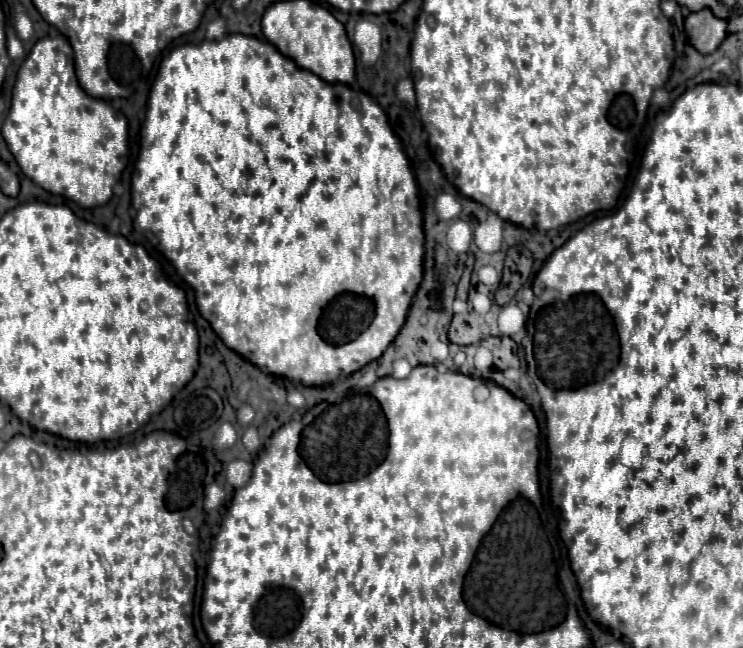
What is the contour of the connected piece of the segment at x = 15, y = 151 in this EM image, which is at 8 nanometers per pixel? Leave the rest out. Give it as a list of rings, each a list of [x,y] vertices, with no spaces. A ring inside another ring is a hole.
[[[62,36],[38,40],[24,64],[20,66],[12,92],[12,106],[2,126],[2,136],[26,178],[30,178],[52,194],[76,202],[82,208],[106,204],[112,196],[114,184],[118,182],[126,166],[126,118],[122,114],[116,114],[104,100],[92,98],[84,90],[80,90],[80,84],[74,74],[74,52],[70,48],[70,42]]]

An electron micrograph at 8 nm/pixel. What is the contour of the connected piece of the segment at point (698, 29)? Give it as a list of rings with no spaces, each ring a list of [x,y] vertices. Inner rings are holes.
[[[700,10],[684,20],[684,30],[690,44],[700,54],[712,54],[726,38],[726,20],[716,18],[710,10]]]

